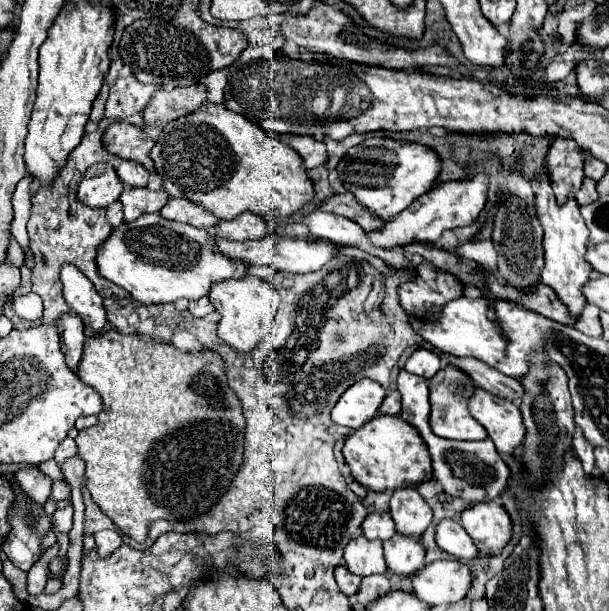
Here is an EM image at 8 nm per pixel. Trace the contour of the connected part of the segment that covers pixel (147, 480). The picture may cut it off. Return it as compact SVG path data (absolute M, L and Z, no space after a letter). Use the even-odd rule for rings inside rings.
M108 330L102 332L98 336L90 336L86 338L86 346L84 346L84 356L78 368L78 376L82 382L86 382L88 386L92 386L104 402L104 410L98 416L98 424L86 430L80 430L76 444L78 444L78 454L84 458L86 462L86 488L92 494L92 500L100 506L100 510L130 538L134 538L136 542L146 542L148 538L148 530L150 524L156 520L170 520L170 522L184 522L184 520L194 520L198 516L204 516L206 512L210 512L210 508L216 504L216 500L220 496L224 496L230 490L232 484L232 476L242 468L244 464L244 414L242 414L242 404L236 396L236 392L228 386L228 378L226 378L226 368L222 358L212 352L212 350L204 350L200 354L186 354L180 352L174 346L166 346L166 344L154 344L152 340L140 340L136 334L124 336L118 334L116 330ZM128 358L134 358L134 366L128 362Z

